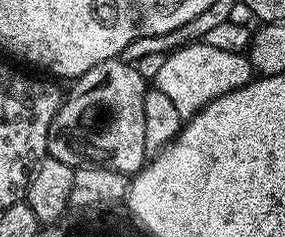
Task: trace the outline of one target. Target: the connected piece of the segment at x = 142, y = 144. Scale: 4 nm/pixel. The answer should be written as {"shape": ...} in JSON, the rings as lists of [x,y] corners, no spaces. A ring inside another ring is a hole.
{"shape":[[[123,58],[98,62],[86,74],[77,76],[72,88],[67,89],[58,114],[52,123],[48,135],[48,155],[58,158],[58,162],[66,162],[71,168],[81,166],[106,166],[115,172],[135,174],[144,167],[146,157],[146,118],[142,115],[142,102],[146,98],[149,81],[136,69],[135,63]]]}

